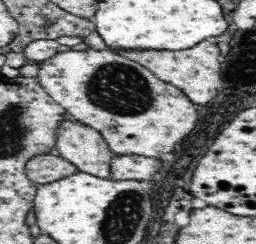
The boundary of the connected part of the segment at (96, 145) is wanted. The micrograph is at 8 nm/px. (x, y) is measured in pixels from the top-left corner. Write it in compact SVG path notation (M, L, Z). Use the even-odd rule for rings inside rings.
M63 120L56 131L55 147L77 170L108 179L113 152L99 130L80 121Z

